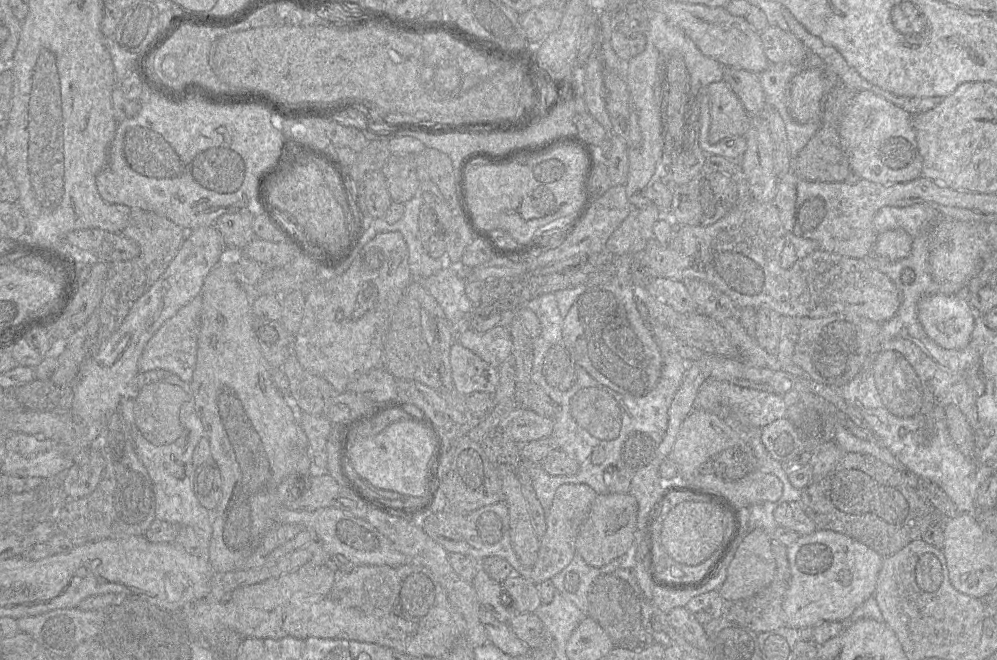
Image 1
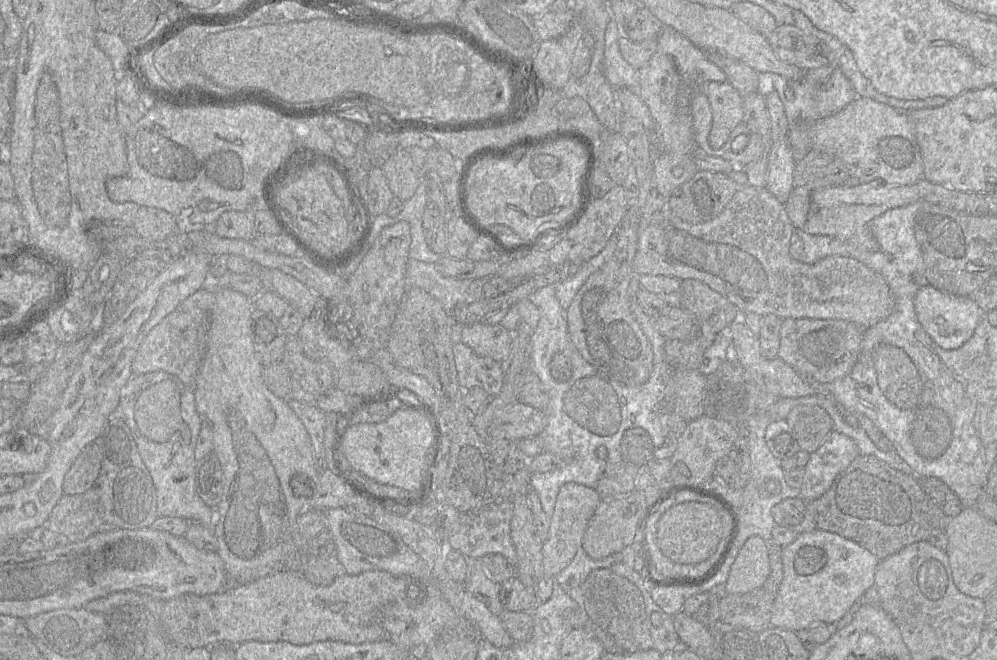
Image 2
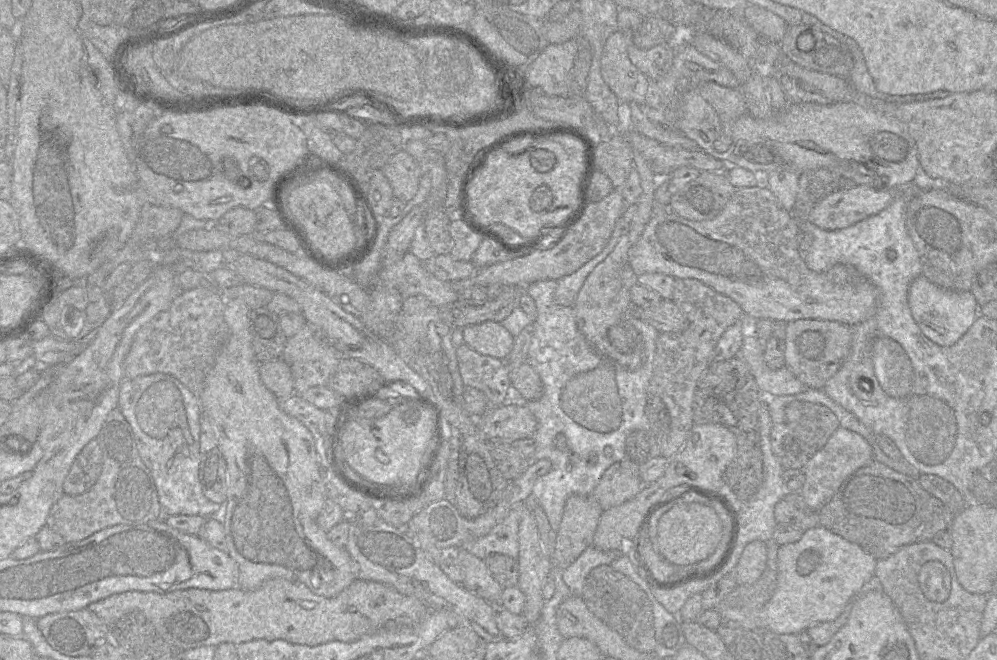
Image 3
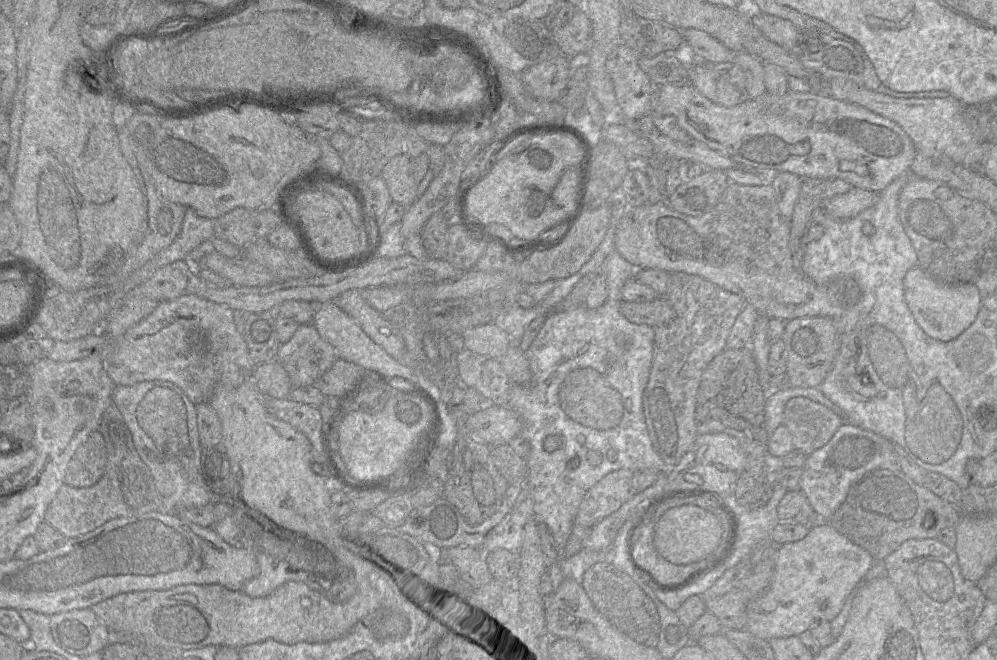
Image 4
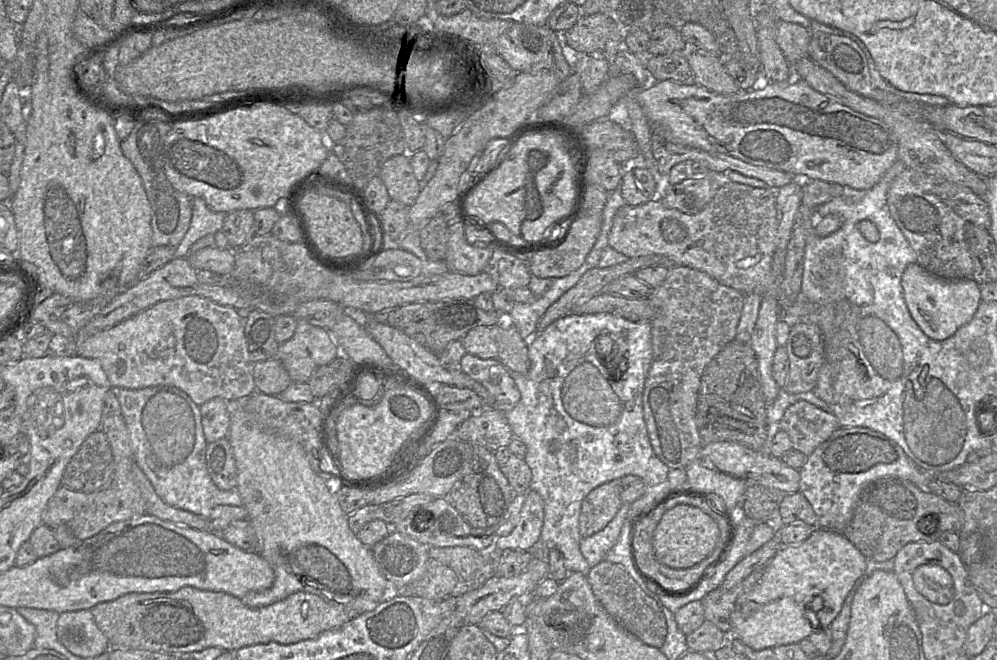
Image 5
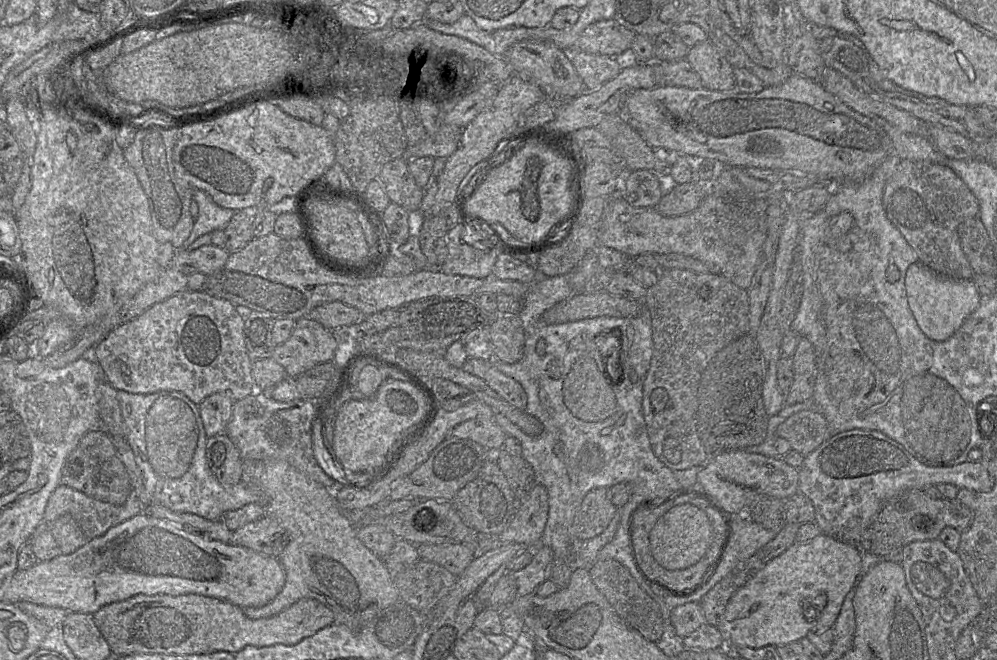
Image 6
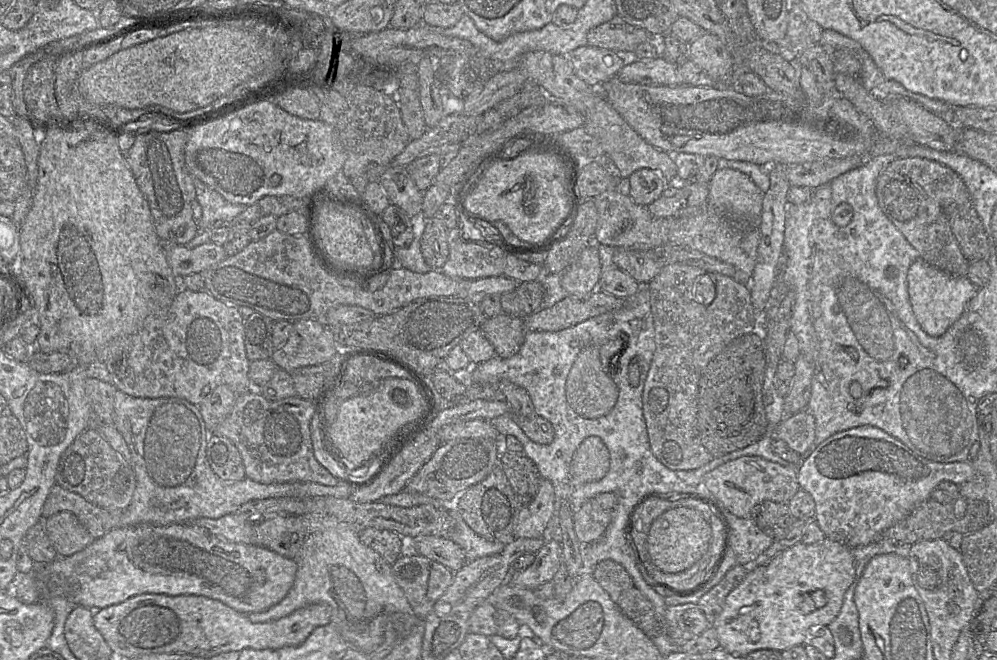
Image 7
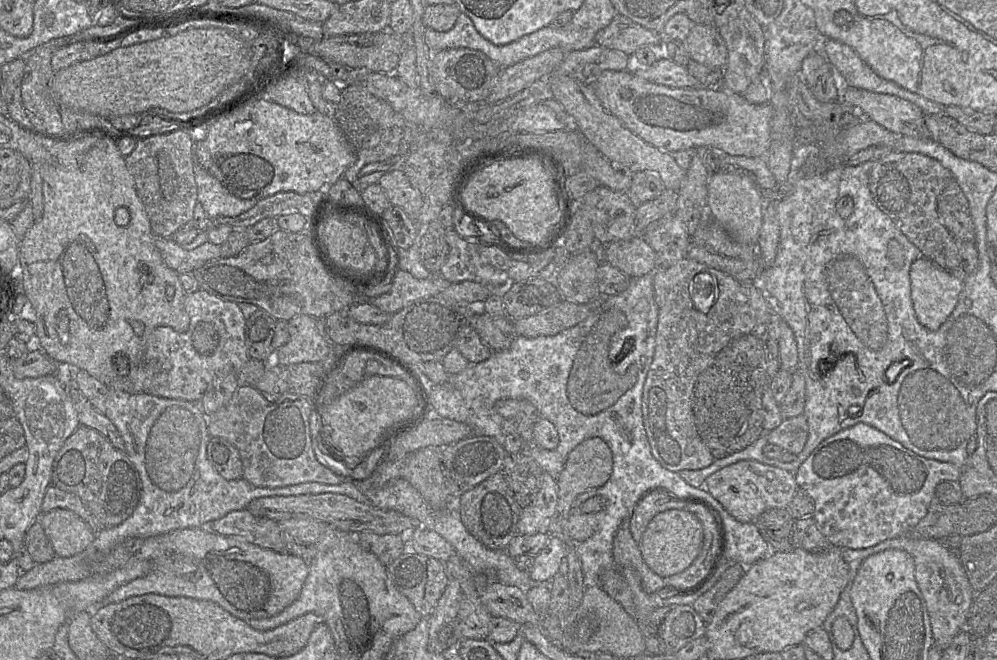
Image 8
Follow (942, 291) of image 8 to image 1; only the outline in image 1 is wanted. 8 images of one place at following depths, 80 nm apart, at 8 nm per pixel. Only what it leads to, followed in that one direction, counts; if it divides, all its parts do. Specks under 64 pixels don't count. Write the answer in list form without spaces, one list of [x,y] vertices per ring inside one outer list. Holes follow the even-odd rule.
[[[964,293],[925,295],[918,302],[917,312],[918,319],[927,335],[942,348],[960,350],[968,345],[977,315]]]

